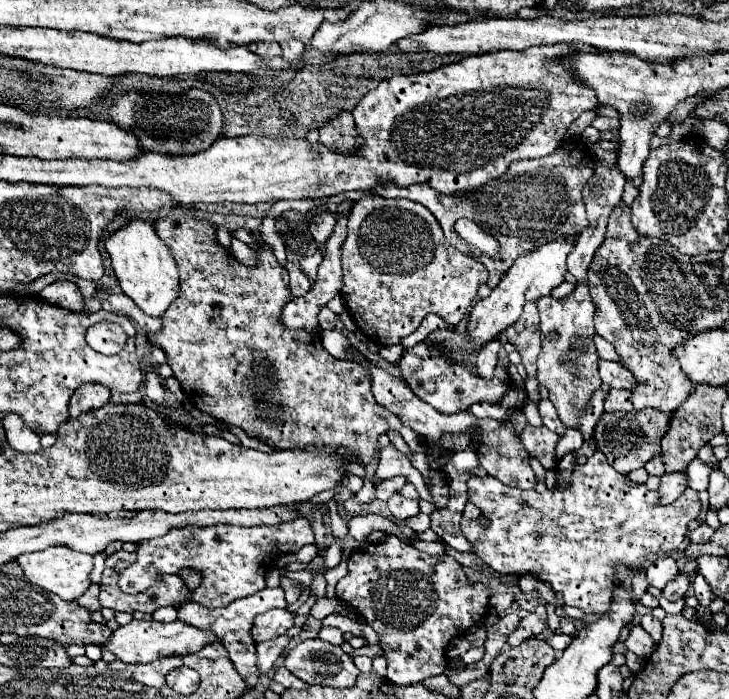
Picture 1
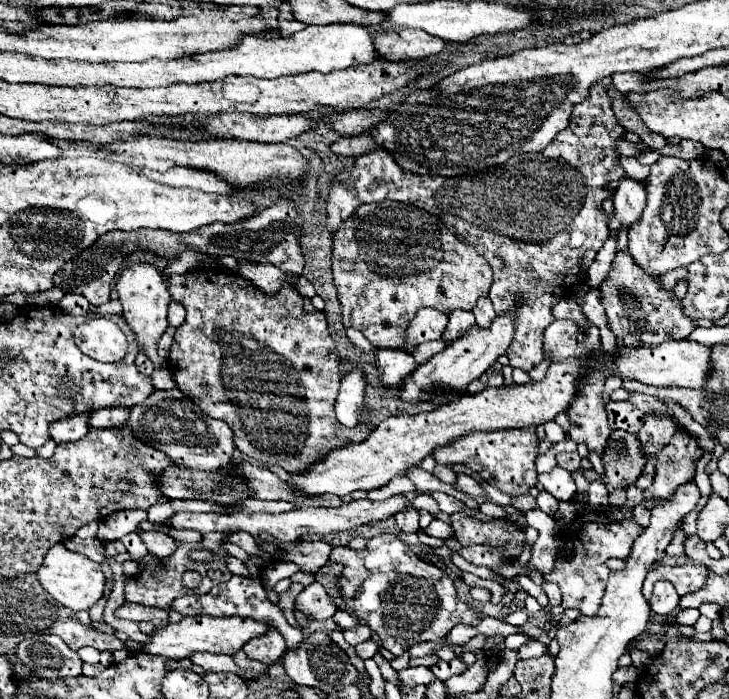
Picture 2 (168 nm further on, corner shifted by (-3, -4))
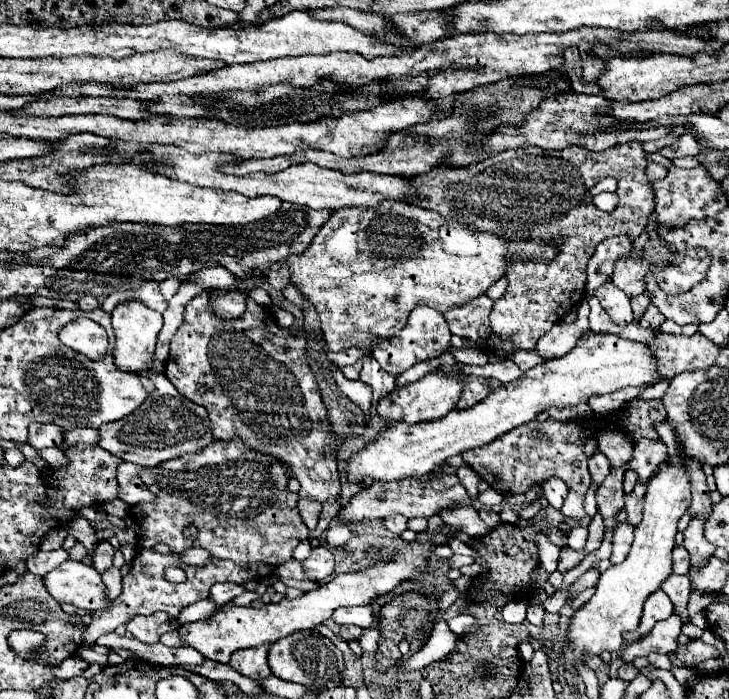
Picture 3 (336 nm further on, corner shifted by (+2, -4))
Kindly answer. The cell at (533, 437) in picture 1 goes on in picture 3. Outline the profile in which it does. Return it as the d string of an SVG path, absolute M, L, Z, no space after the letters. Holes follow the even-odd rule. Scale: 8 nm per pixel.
M545 479L545 483L541 483L541 489L549 505L553 505L555 509L561 509L567 495L567 485L561 479Z

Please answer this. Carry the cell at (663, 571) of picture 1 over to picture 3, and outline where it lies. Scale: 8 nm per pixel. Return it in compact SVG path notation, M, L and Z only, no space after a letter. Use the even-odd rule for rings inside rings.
M657 589L653 595L649 595L649 599L645 601L645 607L643 607L643 617L641 617L641 623L639 627L631 633L631 635L625 635L625 643L629 641L635 641L639 637L645 637L653 625L661 619L667 619L669 615L673 613L673 603L669 599L669 595L663 591L663 589Z

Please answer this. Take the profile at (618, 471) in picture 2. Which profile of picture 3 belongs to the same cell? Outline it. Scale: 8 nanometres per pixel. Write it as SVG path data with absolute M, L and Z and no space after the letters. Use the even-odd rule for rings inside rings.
M619 467L619 469L611 469L611 473L605 477L605 481L599 485L597 489L597 509L603 515L605 527L615 529L615 515L617 511L623 507L623 475L625 475L627 467Z

